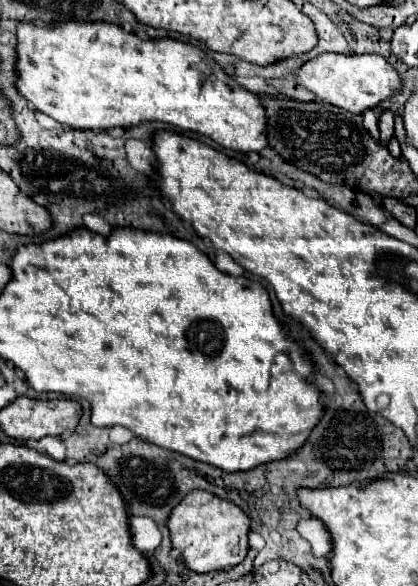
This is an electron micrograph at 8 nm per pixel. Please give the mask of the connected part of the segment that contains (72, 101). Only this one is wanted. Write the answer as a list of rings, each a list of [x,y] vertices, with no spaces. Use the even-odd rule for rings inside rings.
[[[18,22],[16,26],[16,90],[38,112],[48,114],[70,128],[104,130],[110,126],[128,128],[144,120],[158,120],[182,130],[212,138],[224,148],[236,152],[260,152],[266,148],[266,112],[256,94],[238,86],[228,74],[202,50],[174,38],[142,40],[134,32],[108,22],[58,22],[54,26],[34,26]]]

